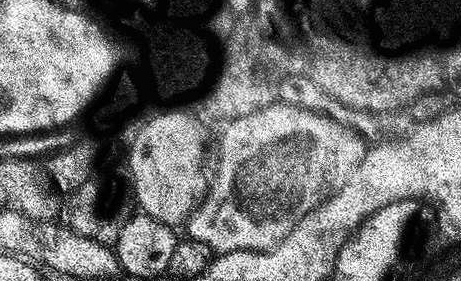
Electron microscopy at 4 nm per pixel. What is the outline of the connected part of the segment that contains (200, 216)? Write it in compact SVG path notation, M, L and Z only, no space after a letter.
M275 102L269 104L267 108L256 110L256 114L247 114L244 118L236 118L227 123L221 130L223 130L222 137L218 140L218 169L215 172L213 169L212 179L209 181L206 194L202 197L201 204L194 209L188 221L189 239L204 242L204 246L208 246L211 253L214 254L223 252L267 252L270 248L274 248L302 221L304 214L308 214L316 206L320 206L328 197L338 192L344 186L344 182L348 182L352 170L356 170L356 166L364 158L368 147L367 141L356 138L353 132L347 131L343 127L331 126L317 113L304 108L297 108L295 105L285 102Z

